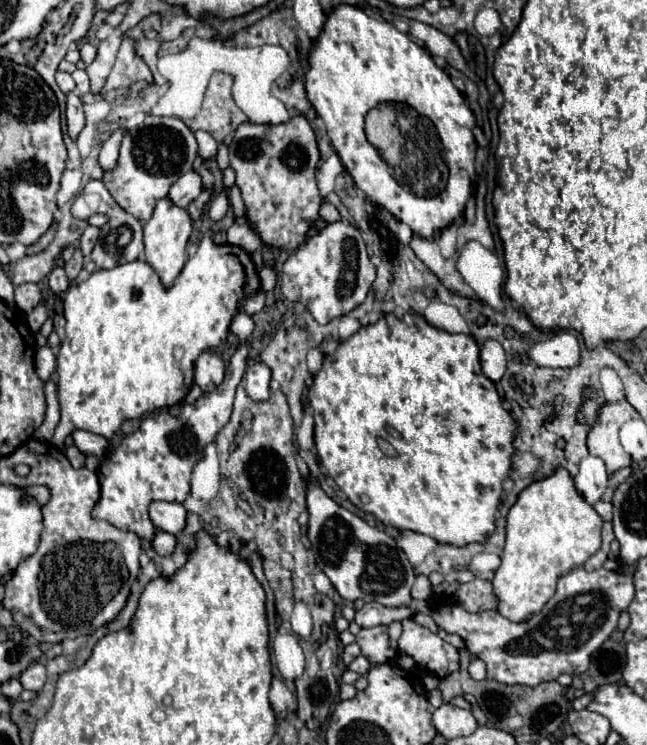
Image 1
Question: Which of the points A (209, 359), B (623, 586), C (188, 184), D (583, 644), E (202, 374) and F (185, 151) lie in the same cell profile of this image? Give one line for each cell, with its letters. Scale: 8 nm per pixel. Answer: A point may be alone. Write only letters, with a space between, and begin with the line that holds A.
A E
B D
C
F

